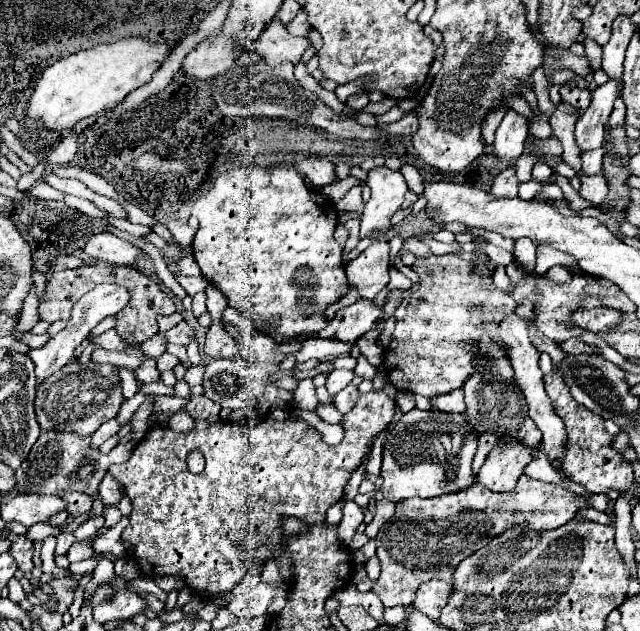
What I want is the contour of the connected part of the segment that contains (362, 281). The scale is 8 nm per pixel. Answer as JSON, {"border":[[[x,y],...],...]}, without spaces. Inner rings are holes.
{"border":[[[374,240],[360,256],[348,262],[348,284],[360,292],[360,298],[374,298],[390,282],[390,242]]]}

